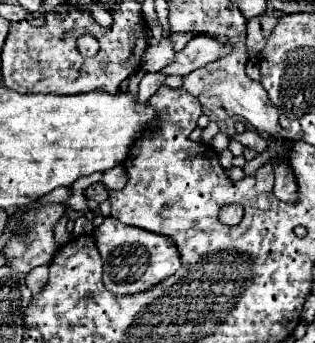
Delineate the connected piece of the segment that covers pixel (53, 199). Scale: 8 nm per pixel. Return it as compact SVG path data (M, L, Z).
M59 187L42 197L39 201L42 204L63 203L71 194L70 187Z

